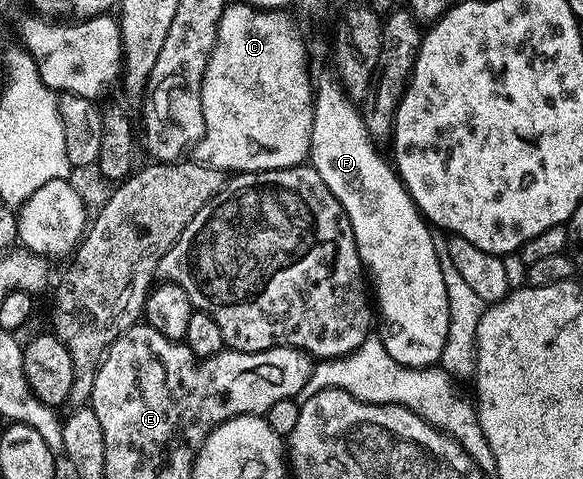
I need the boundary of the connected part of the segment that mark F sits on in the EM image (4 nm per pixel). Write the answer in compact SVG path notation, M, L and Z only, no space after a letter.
M339 87L315 90L310 164L318 171L318 175L322 175L322 183L330 187L330 191L336 196L338 203L342 203L350 219L360 261L364 264L371 288L374 290L374 301L378 306L379 316L380 313L384 316L382 340L386 351L398 363L415 369L426 369L439 362L449 330L449 304L440 266L442 257L440 253L436 254L436 241L432 238L433 230L429 222L424 220L420 210L412 202L412 196L401 181L400 174L389 162L387 165L380 158L376 148L377 142L364 126L361 110L345 90Z

